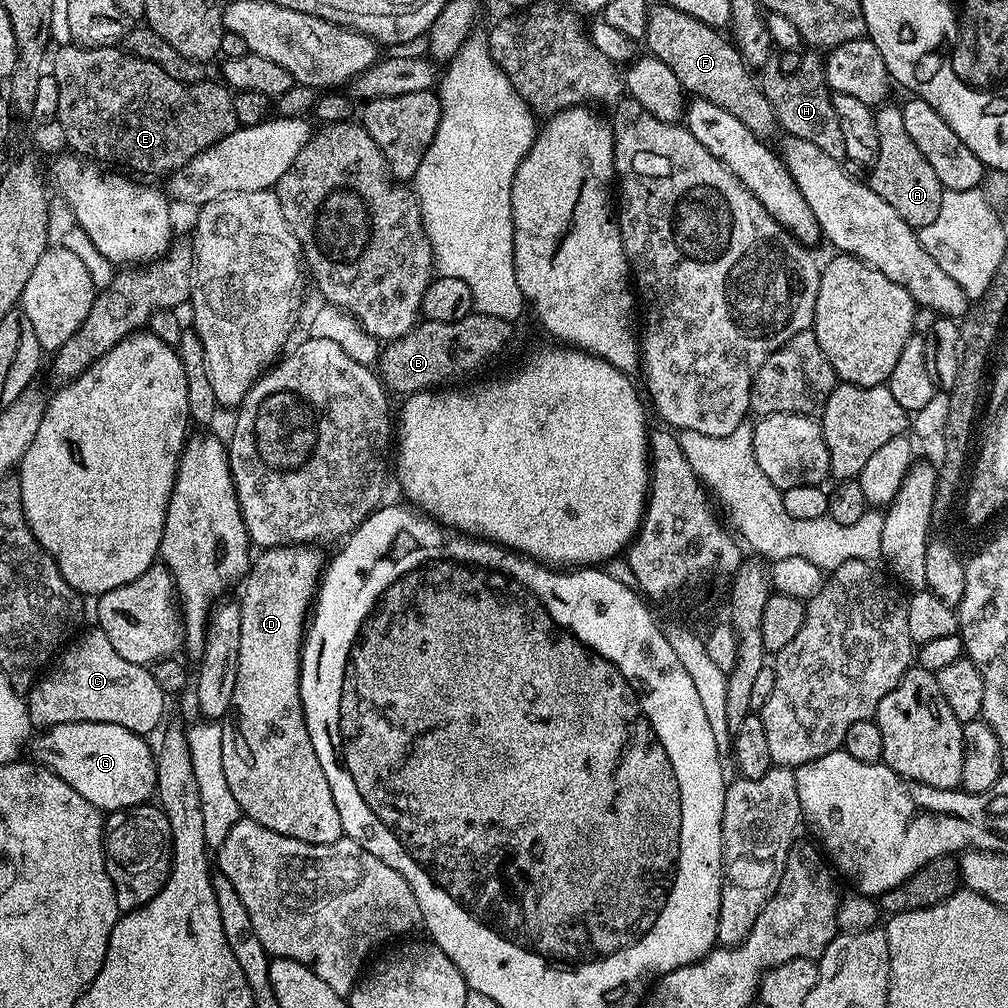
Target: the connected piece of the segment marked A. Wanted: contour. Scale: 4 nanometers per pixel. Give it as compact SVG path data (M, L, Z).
M885 102L875 109L876 129L878 130L878 158L870 166L872 172L866 176L866 183L914 230L930 226L934 218L938 218L938 210L942 210L942 194L944 187L938 182L930 162L918 150L918 145L910 139L902 119L902 107L899 103Z

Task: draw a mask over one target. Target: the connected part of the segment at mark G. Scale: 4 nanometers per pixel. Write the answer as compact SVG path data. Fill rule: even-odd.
M66 722L53 728L43 729L33 735L30 740L31 759L41 768L48 768L62 782L74 786L86 802L90 802L101 813L121 812L124 808L137 808L153 799L156 790L156 758L154 748L147 744L145 737L138 732L126 730L126 726L118 726L110 722Z

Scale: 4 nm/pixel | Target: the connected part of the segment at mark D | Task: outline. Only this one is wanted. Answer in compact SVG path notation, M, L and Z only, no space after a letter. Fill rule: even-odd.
M289 546L286 548L265 548L260 557L251 561L248 575L242 581L244 593L238 597L242 614L242 638L238 649L238 679L234 682L234 698L232 711L228 713L222 724L222 771L226 773L226 783L238 802L241 813L247 819L266 826L266 830L274 830L283 836L289 836L311 844L329 844L338 842L343 836L342 818L338 818L338 806L334 806L334 794L330 794L330 782L326 782L326 773L322 771L322 762L314 754L314 746L310 742L310 730L306 730L306 718L302 710L300 697L300 645L304 643L306 625L314 607L316 589L320 586L320 578L324 575L326 556L316 546Z

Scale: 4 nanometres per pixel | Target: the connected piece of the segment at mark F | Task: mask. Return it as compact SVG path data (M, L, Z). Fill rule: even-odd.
M664 2L661 6L655 5L649 9L644 44L648 46L647 51L651 55L670 67L684 90L693 97L729 110L734 118L745 123L760 139L769 139L768 136L774 130L777 131L776 112L764 96L761 85L754 82L751 69L744 63L735 45L721 31L674 10Z

